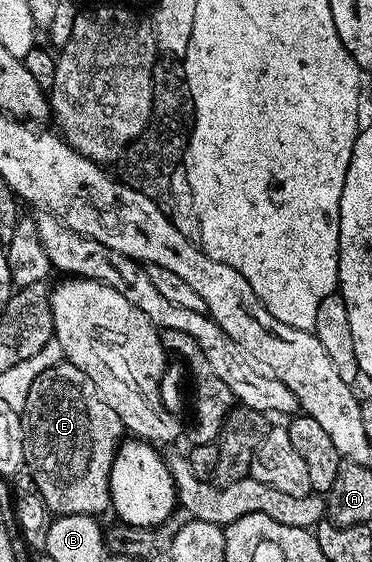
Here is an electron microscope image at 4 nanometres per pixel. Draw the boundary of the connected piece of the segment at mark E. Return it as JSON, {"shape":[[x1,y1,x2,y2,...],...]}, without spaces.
{"shape":[[63,362,51,366,48,370,43,370,38,378,34,379,33,385,30,386,28,395,26,395,26,404,22,413,24,421,24,451,26,453,26,464,30,469,34,482,37,483,37,489,41,492,45,506,49,513,56,516,73,516,74,514,82,514,83,516,99,517,100,512,108,512,112,499,110,498,110,470,112,463,116,457,116,449,120,447,126,436,124,424,118,418,118,414,114,414,114,410,110,410,108,403,100,396,100,391,94,386,94,382,90,382,90,378,86,378,86,374,82,374,82,370,78,370,78,366]]}

